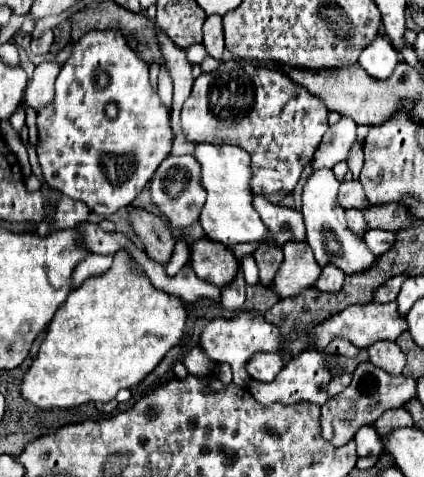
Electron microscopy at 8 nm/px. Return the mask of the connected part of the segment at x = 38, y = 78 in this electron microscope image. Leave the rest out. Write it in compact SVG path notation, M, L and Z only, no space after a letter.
M55 61L41 63L35 69L35 73L33 73L31 81L29 81L29 87L25 91L23 107L33 107L37 111L37 109L45 107L47 103L51 103L51 99L55 95L53 85L55 85L55 79L57 79L59 71L61 71L61 65L55 63Z

